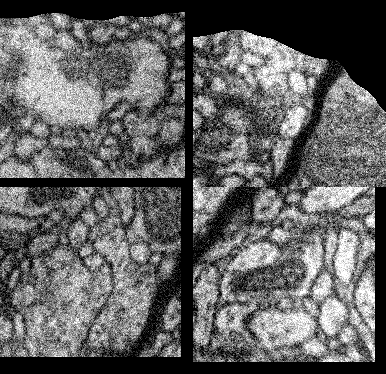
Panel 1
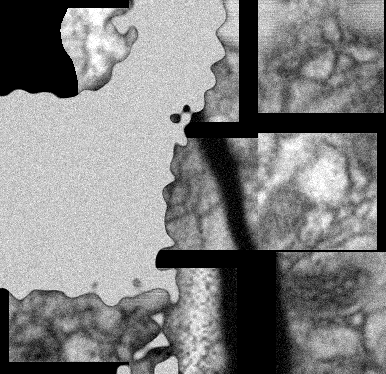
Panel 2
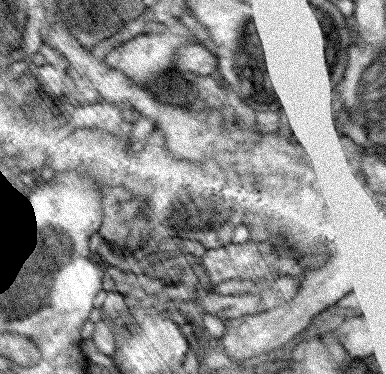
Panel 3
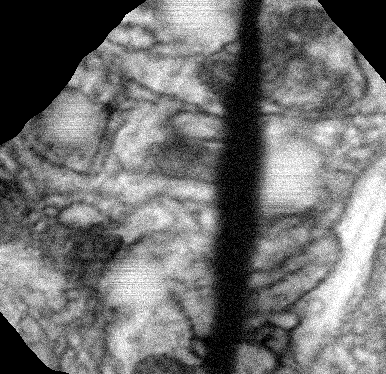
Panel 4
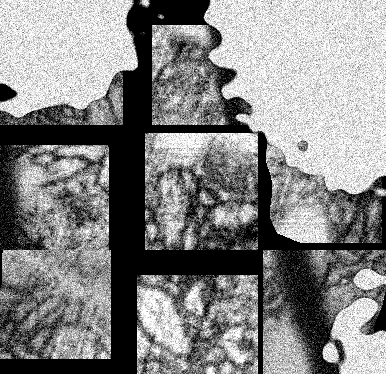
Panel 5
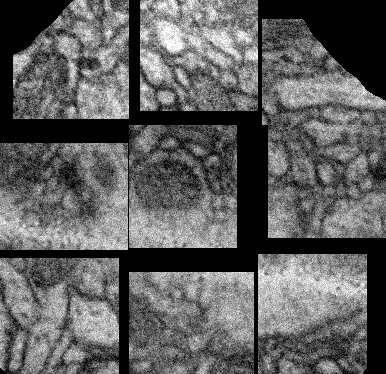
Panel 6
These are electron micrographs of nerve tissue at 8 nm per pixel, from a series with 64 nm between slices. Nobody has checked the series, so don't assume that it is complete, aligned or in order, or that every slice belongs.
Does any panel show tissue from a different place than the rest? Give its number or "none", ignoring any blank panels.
none

